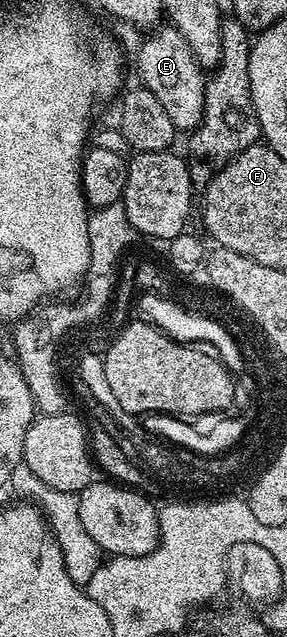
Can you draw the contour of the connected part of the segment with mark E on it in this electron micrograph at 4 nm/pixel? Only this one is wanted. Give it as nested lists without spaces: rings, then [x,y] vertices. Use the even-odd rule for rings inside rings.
[[[170,23],[160,24],[158,27],[150,30],[147,37],[139,45],[139,54],[135,57],[135,65],[139,68],[139,77],[142,88],[153,91],[157,99],[161,102],[161,107],[165,107],[169,120],[173,123],[176,131],[193,131],[201,123],[203,118],[203,108],[205,107],[205,87],[207,86],[207,77],[202,65],[197,63],[193,51],[189,51],[189,43],[181,39],[181,31],[177,31],[174,25]]]

